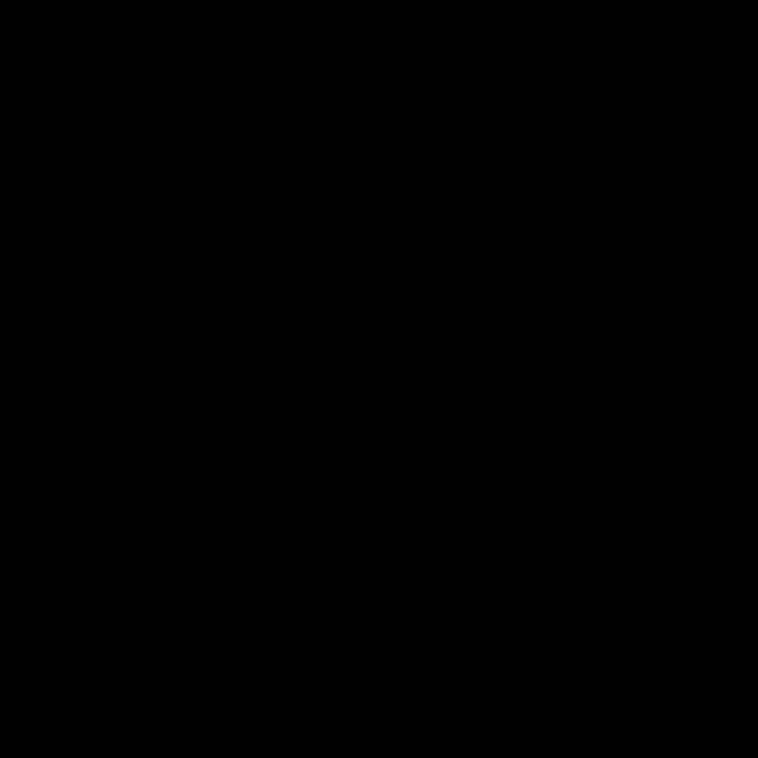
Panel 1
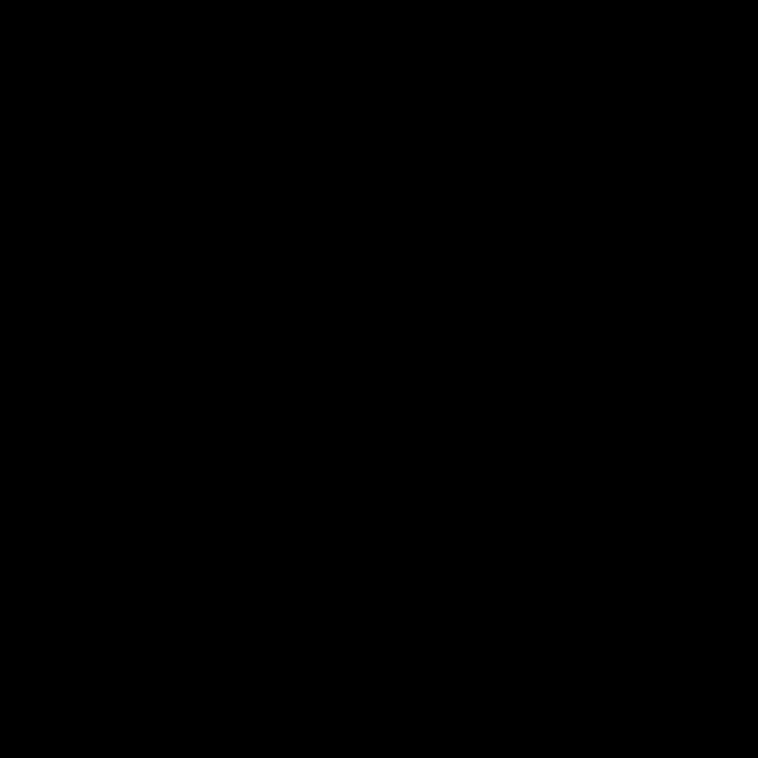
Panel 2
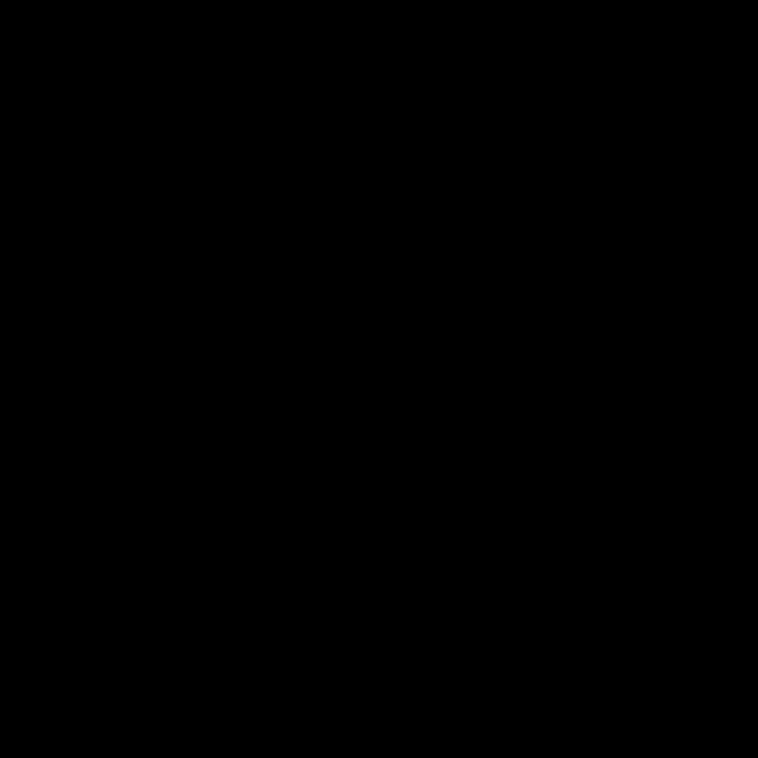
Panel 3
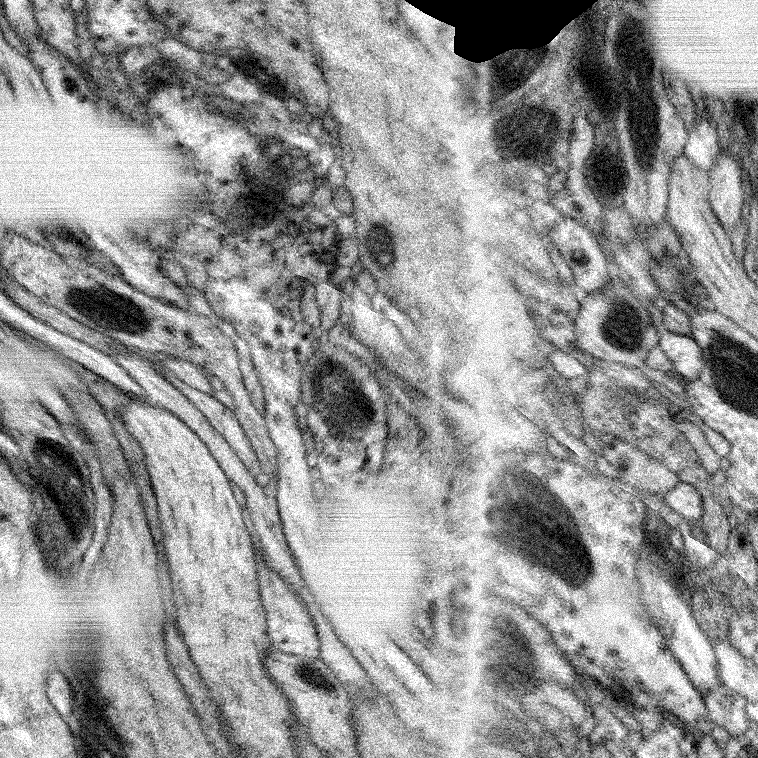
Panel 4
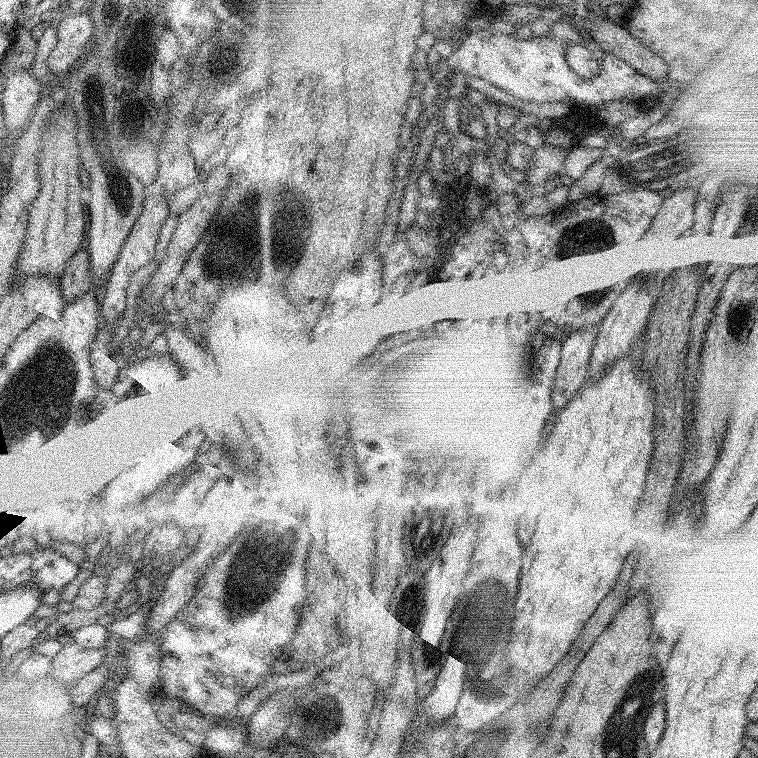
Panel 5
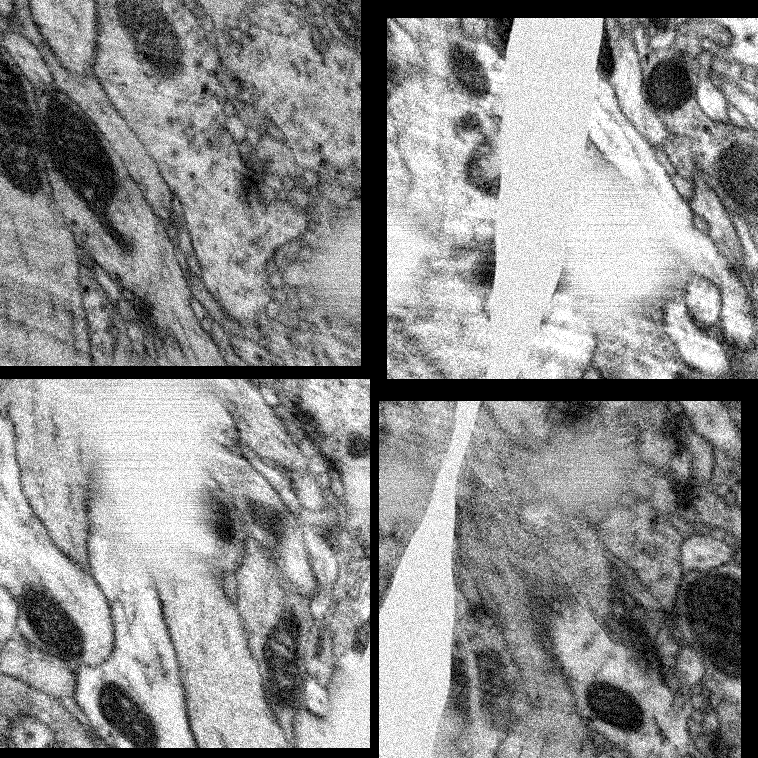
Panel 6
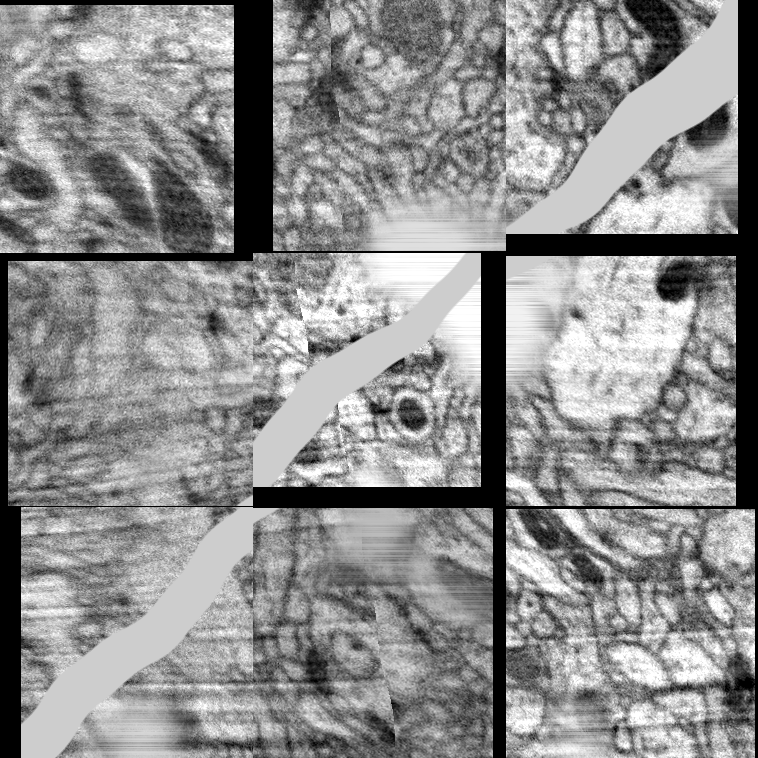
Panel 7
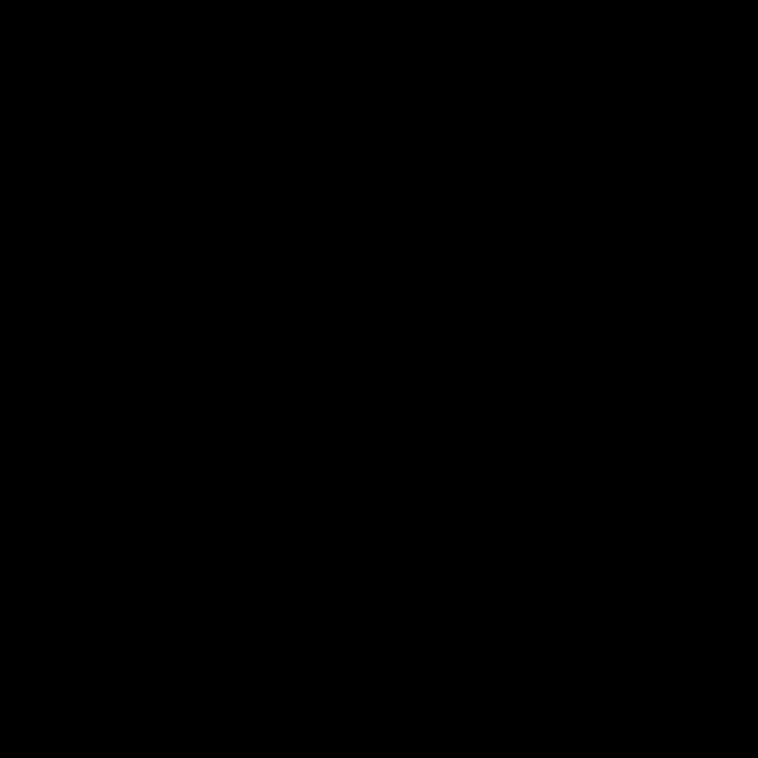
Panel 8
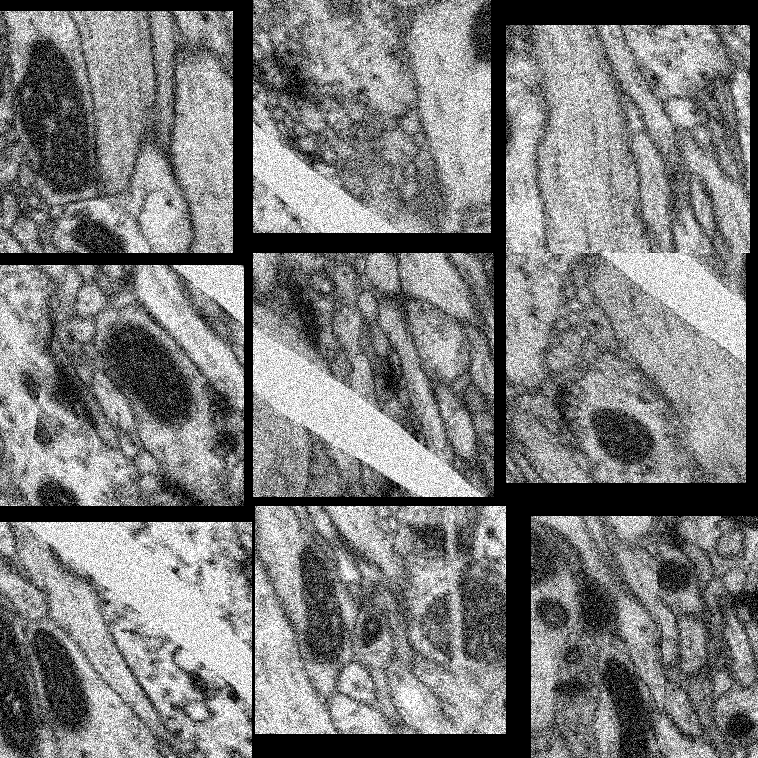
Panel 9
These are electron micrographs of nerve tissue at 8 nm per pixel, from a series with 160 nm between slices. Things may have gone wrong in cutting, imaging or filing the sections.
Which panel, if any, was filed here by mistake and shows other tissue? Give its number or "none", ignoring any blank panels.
7

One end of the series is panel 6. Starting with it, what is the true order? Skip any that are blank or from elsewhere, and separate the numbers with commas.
6, 9, 4, 5

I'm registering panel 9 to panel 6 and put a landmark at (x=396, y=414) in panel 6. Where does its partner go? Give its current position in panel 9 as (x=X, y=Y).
(x=681, y=400)

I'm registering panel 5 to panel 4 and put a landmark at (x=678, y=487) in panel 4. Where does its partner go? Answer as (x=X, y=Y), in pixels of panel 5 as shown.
(x=175, y=537)

